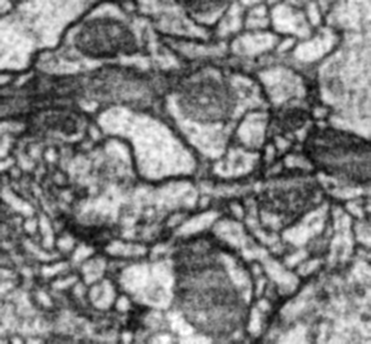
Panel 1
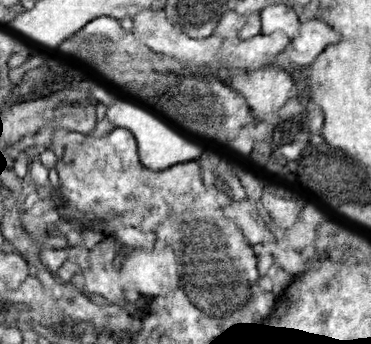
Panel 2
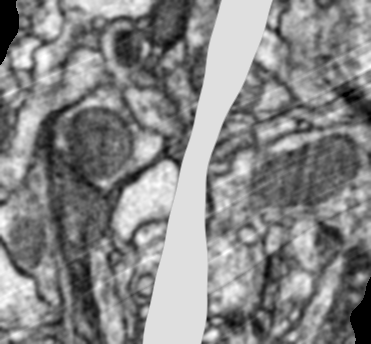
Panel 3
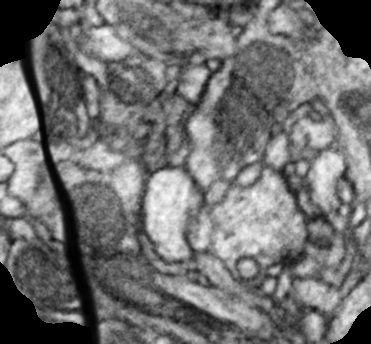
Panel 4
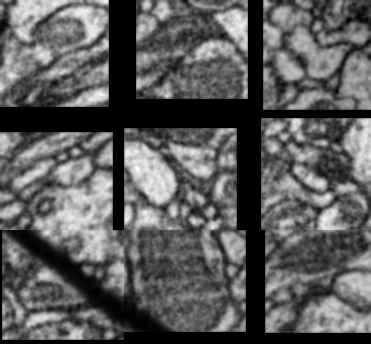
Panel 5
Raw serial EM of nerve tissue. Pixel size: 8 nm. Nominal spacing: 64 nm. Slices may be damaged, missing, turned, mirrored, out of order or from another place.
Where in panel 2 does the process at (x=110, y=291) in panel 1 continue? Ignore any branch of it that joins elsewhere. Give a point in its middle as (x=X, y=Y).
(x=101, y=280)

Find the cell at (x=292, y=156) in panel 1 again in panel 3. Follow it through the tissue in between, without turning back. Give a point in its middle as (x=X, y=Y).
(x=178, y=53)

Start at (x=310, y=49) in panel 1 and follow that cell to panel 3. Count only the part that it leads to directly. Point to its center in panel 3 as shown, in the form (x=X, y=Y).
(x=48, y=24)

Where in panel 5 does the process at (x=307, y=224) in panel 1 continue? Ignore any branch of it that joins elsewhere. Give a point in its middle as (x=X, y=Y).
(x=348, y=214)

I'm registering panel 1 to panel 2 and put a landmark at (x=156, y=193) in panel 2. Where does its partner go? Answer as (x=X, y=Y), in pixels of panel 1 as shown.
(x=149, y=207)

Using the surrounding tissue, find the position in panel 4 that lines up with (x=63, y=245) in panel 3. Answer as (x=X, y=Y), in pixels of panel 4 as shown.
(x=154, y=312)

